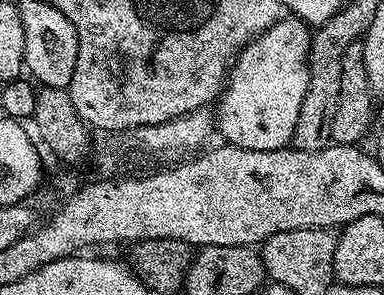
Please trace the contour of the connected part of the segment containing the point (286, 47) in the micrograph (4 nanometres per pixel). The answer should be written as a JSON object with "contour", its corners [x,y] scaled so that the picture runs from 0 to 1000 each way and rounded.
{"contour":[[[734,58],[622,169],[563,349],[563,444],[589,468],[581,475],[591,488],[659,512],[716,512],[758,481],[781,356],[802,302],[797,186],[807,176],[810,115],[810,95],[784,64]]]}

